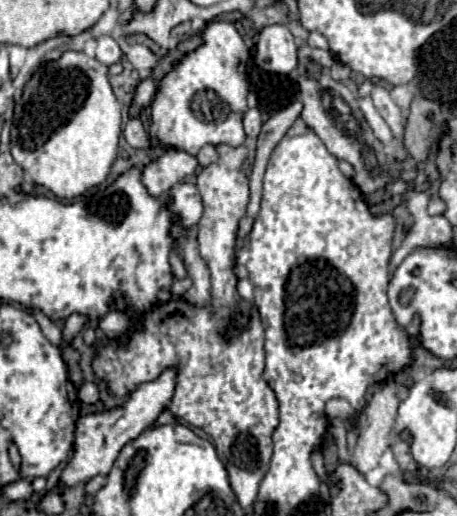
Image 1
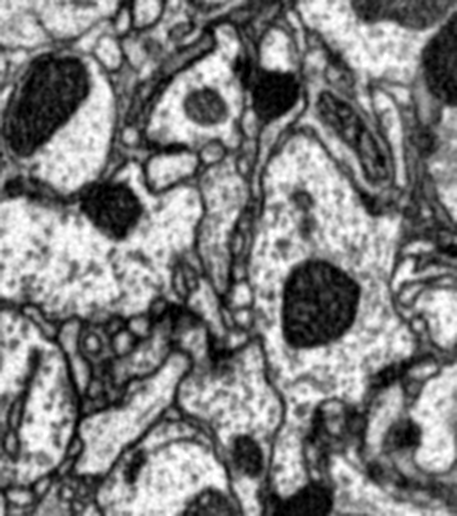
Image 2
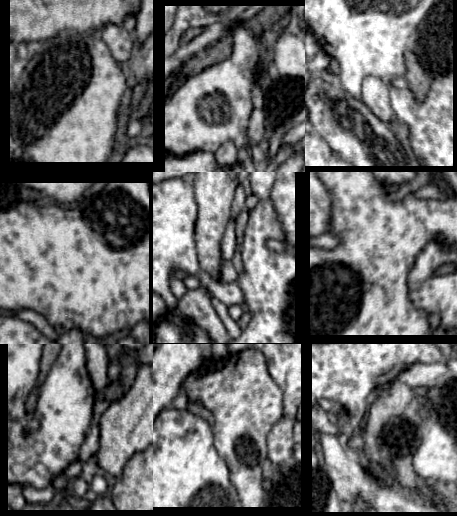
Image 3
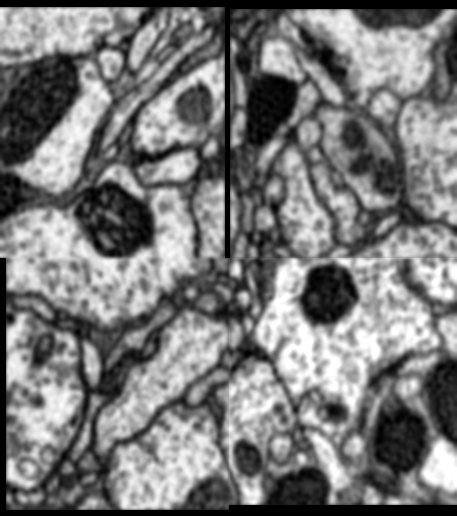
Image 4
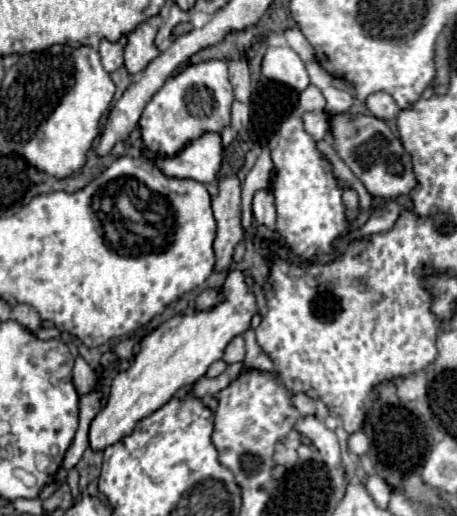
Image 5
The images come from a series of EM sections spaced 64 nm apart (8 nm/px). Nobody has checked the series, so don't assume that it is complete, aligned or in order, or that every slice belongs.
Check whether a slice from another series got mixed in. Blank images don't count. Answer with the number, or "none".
none

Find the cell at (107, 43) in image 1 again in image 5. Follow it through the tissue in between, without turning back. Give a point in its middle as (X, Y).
(112, 54)

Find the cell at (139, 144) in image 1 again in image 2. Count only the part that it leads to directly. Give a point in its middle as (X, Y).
(130, 136)

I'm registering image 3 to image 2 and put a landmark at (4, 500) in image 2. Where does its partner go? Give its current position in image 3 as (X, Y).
(20, 492)

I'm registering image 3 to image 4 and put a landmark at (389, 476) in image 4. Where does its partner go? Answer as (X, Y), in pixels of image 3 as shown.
(386, 471)

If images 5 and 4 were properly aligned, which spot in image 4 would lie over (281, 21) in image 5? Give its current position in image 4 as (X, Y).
(277, 15)

